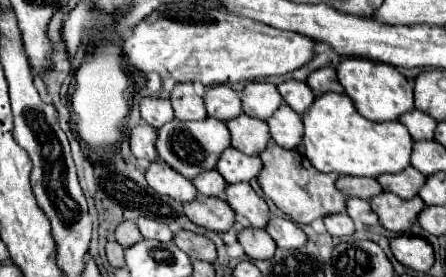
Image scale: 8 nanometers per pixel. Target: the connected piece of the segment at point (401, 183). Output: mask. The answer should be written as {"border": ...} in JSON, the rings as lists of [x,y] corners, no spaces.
{"border":[[[406,167],[400,173],[378,175],[376,179],[378,179],[378,183],[382,185],[384,191],[390,191],[390,193],[402,197],[402,199],[412,199],[414,195],[418,195],[418,189],[424,185],[426,175],[422,175],[414,167]]]}

